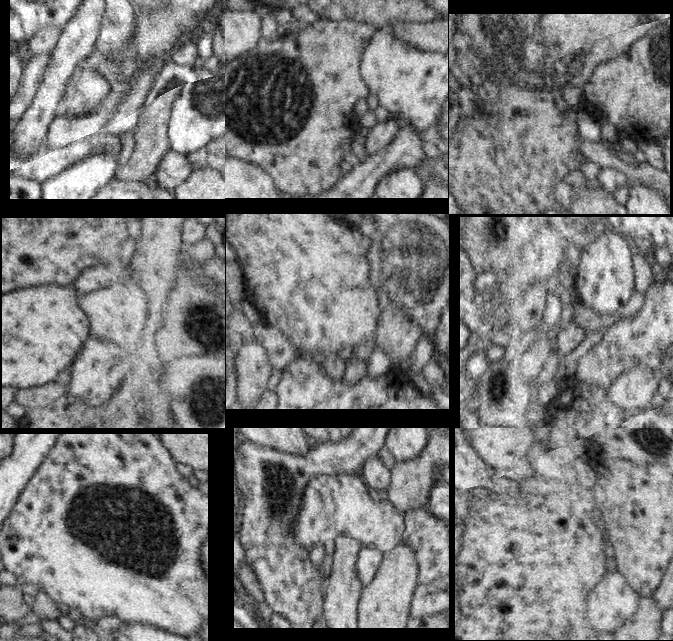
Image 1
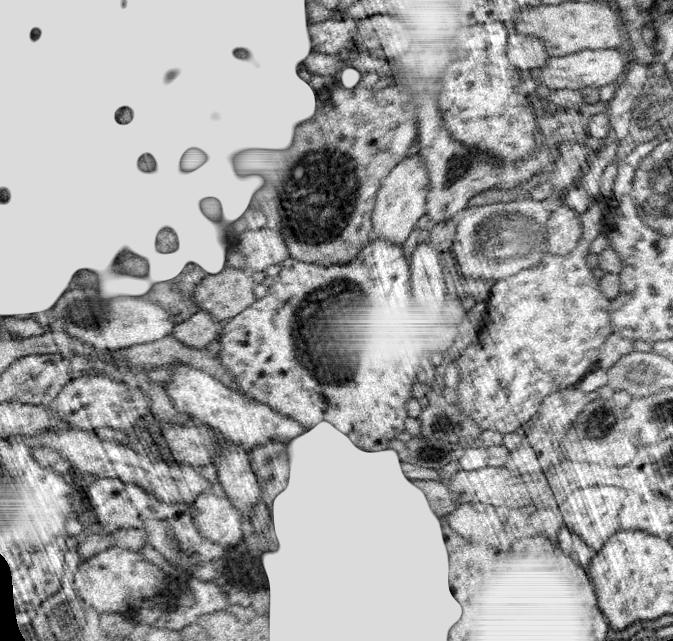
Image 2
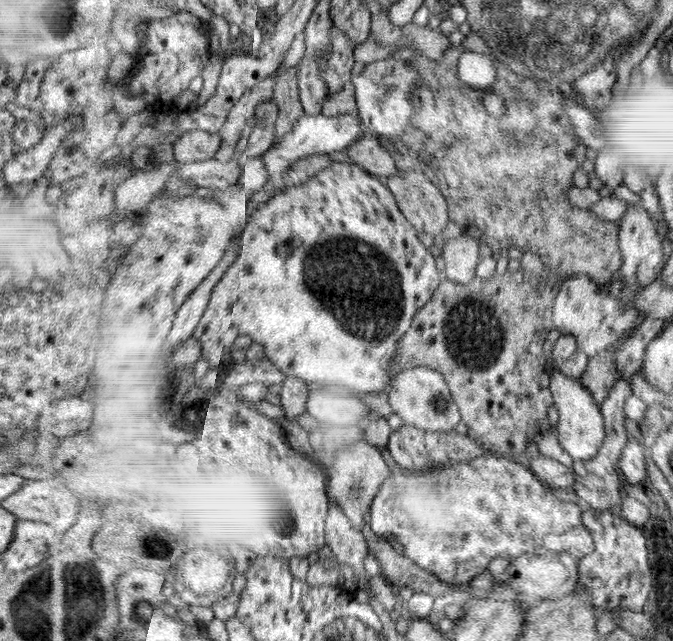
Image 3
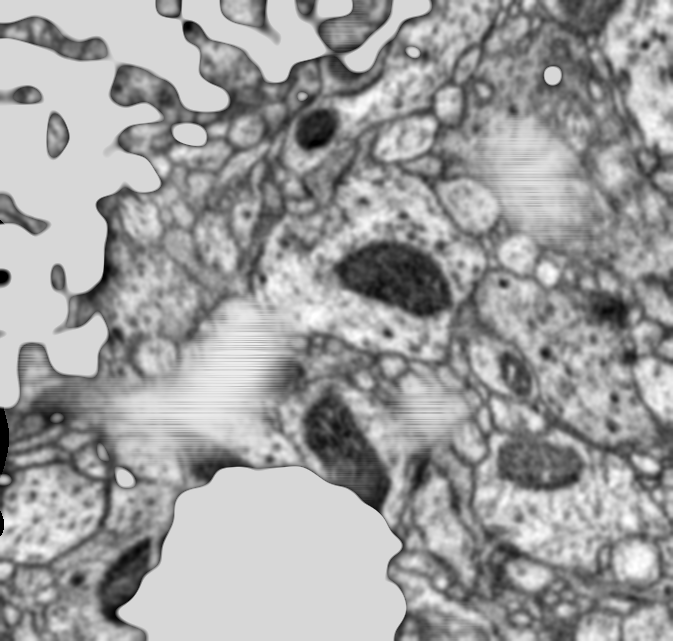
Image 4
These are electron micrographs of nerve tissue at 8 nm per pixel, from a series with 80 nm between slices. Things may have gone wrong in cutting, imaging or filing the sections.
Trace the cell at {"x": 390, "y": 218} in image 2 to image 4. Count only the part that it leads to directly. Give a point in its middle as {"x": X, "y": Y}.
{"x": 501, "y": 367}

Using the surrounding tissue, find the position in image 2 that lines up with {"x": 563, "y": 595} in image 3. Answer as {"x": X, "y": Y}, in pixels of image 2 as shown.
{"x": 545, "y": 36}

